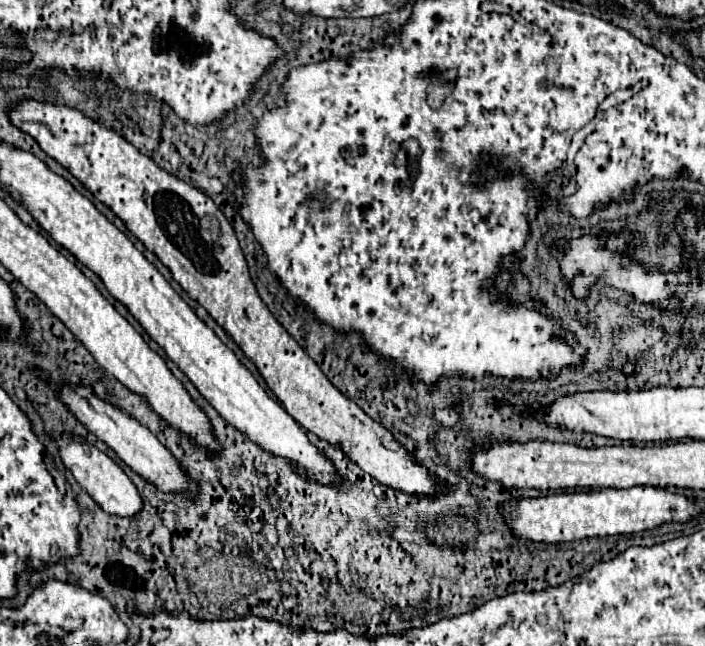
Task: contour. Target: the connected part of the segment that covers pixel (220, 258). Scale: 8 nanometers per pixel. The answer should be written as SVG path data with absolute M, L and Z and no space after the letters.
M25 101L15 105L11 121L29 133L47 155L67 167L99 201L111 207L125 221L127 229L171 269L175 281L189 297L203 305L257 365L269 389L301 427L341 447L363 471L389 487L421 495L435 491L437 483L429 471L417 465L415 457L385 427L337 391L317 363L277 323L255 291L231 223L209 195L169 175L113 129L99 125L77 109Z

